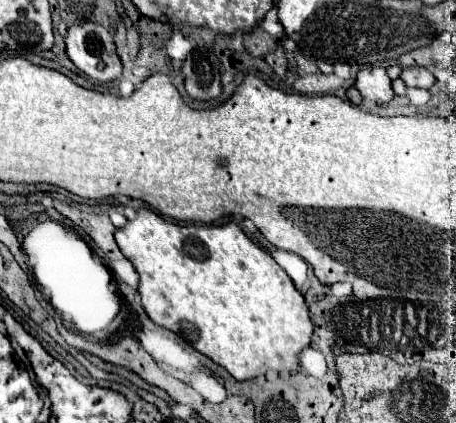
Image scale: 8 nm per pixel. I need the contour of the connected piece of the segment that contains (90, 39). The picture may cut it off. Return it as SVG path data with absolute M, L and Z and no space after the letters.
M77 24L65 36L67 56L91 80L113 82L121 76L121 60L115 54L113 36L99 24Z

